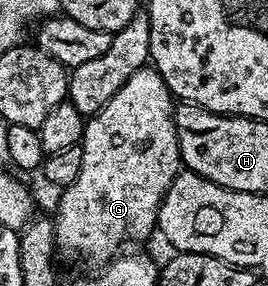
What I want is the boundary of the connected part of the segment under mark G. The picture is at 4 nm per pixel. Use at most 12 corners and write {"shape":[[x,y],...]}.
{"shape":[[131,74],[88,117],[53,239],[104,266],[182,171],[175,97]]}

